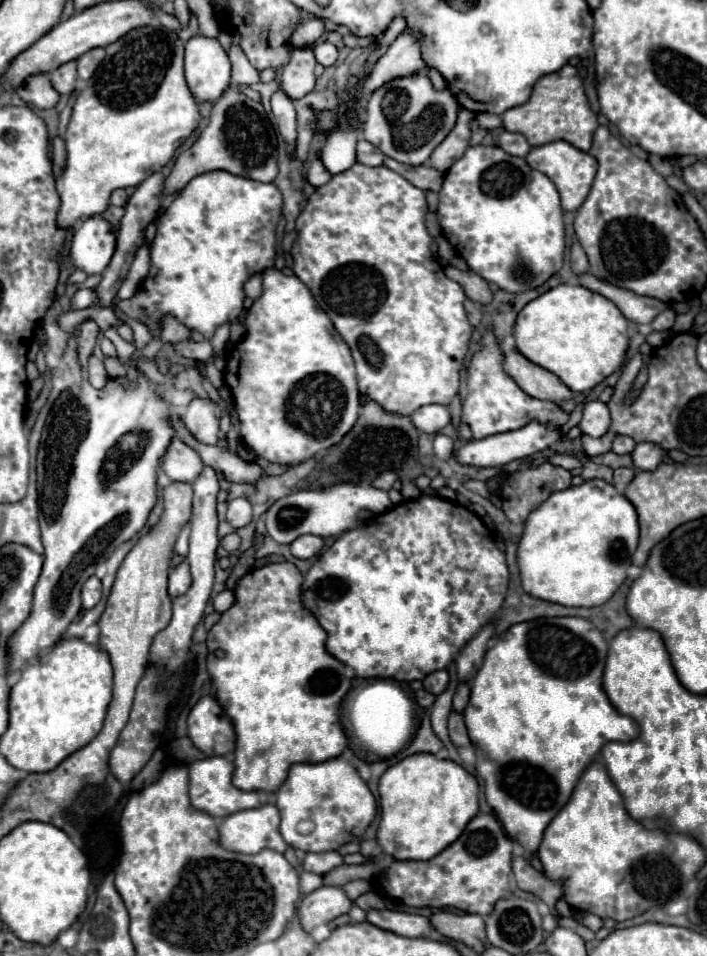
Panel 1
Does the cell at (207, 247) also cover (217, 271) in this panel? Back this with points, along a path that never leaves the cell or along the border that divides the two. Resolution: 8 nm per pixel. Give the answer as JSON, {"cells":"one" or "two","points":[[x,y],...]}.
{"cells":"one","points":[[205,260]]}

